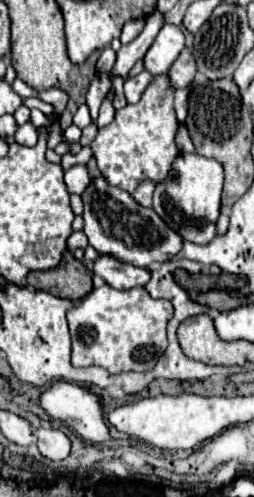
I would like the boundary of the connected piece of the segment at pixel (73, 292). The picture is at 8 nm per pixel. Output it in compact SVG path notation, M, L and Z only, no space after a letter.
M69 251L63 253L61 263L57 267L45 271L31 271L27 275L27 283L39 291L47 291L69 301L79 301L93 289L91 273L79 259L75 267L75 257Z

